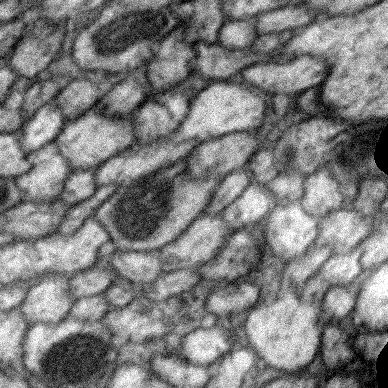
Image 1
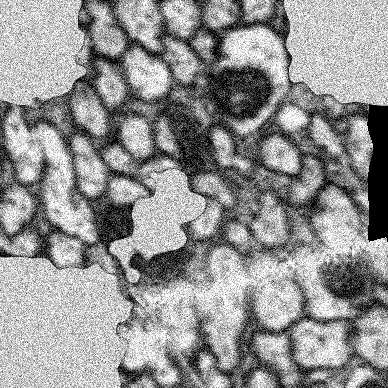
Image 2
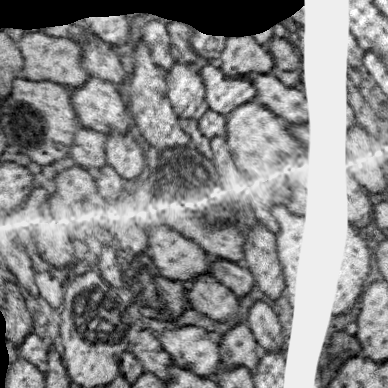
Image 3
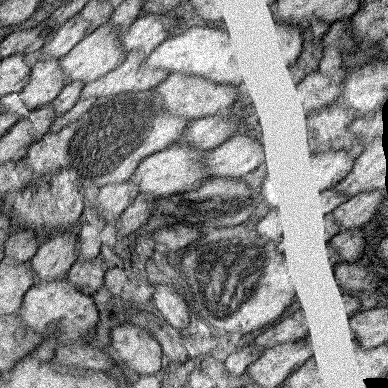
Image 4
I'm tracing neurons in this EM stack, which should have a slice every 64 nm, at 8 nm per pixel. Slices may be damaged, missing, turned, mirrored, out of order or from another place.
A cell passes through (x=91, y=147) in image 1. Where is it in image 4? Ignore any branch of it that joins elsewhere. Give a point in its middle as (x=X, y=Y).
(x=97, y=54)

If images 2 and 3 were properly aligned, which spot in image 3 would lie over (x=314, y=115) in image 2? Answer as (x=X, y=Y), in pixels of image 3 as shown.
(x=25, y=281)

